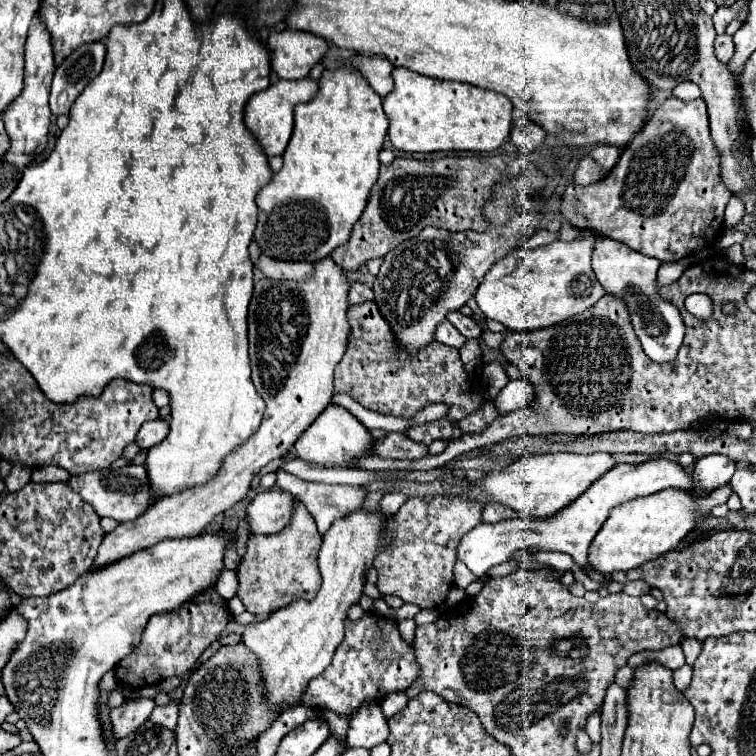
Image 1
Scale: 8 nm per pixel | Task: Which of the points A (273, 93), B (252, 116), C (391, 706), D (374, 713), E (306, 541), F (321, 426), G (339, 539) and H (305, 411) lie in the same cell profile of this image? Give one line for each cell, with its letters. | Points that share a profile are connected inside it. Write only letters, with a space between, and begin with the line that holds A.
A B
C
D
E
F
G
H

